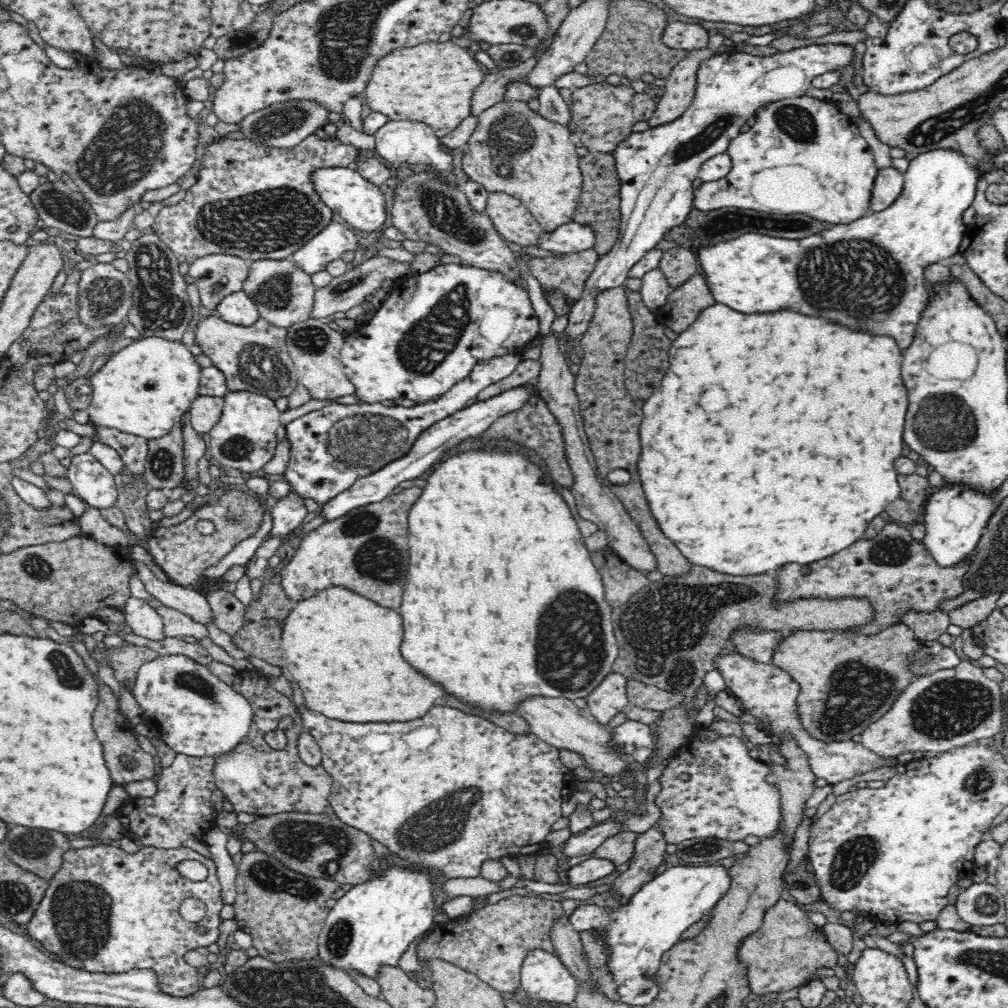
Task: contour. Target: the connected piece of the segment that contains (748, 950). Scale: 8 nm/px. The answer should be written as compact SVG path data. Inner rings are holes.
M778 899L763 914L758 930L745 936L737 946L736 959L744 963L745 981L750 992L758 996L775 992L788 992L808 982L808 978L818 967L834 967L838 953L832 948L821 928L808 920L806 910L784 899Z

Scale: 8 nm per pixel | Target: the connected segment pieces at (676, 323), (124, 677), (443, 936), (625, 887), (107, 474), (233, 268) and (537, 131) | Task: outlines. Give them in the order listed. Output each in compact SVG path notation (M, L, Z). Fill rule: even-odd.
M698 273L690 280L686 280L680 288L673 290L664 306L660 306L655 312L654 317L664 327L681 333L694 322L703 308L715 302L706 286L704 276Z
M129 643L124 648L108 648L107 654L109 654L111 665L115 668L115 677L121 686L132 690L138 670L142 668L144 663L158 658L159 652L146 646Z
M512 895L494 904L488 904L479 911L471 912L468 920L450 919L448 923L438 925L429 934L427 941L417 948L418 961L422 962L428 958L442 958L442 960L478 975L482 981L500 992L518 990L526 951L540 948L552 952L554 947L549 937L549 928L552 921L562 915L564 915L564 908L560 901L538 899L526 895Z
M658 829L638 833L633 842L633 853L628 860L628 868L618 875L611 886L612 898L630 898L658 876L658 866L665 860L667 842Z
M92 453L71 456L66 475L74 492L88 506L100 510L100 508L110 508L117 504L115 475Z
M212 254L198 258L189 268L200 291L201 303L213 309L229 294L242 291L248 276L249 261L238 256Z
M505 96L477 116L476 127L460 149L462 168L471 180L484 186L487 191L506 192L520 200L539 221L544 232L554 232L558 227L572 222L582 184L579 156L576 146L568 139L570 134L568 127L544 118L539 111L532 110L526 101Z

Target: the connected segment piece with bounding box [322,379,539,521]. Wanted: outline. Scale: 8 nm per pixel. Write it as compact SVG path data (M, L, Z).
M533 379L514 388L509 388L506 392L491 396L486 400L478 400L477 403L444 417L442 420L435 422L430 428L422 431L406 454L366 476L357 478L356 482L348 490L331 498L323 506L322 513L329 521L346 514L352 508L383 499L385 496L392 494L393 489L398 487L400 482L408 482L407 480L422 476L428 468L432 468L434 464L441 460L442 454L446 450L454 448L460 440L470 440L474 436L481 435L495 420L505 414L514 412L514 410L520 410L522 406L526 406L538 394L536 379Z

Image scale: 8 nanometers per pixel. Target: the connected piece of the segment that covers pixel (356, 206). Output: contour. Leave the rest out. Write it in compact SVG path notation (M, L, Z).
M353 165L348 167L315 168L309 176L314 192L322 203L350 227L362 232L371 232L382 226L386 220L384 198L378 186L364 180Z

